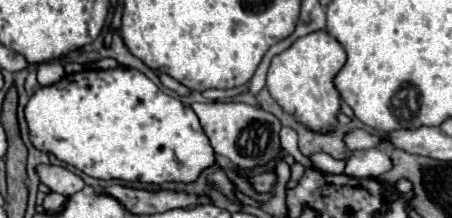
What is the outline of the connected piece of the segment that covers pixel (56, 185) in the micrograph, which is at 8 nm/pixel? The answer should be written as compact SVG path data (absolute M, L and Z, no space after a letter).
M40 164L38 166L38 176L52 192L58 192L66 198L84 188L84 180L80 176L76 176L74 172L62 168L62 166L54 166L54 164L44 166L44 164Z

